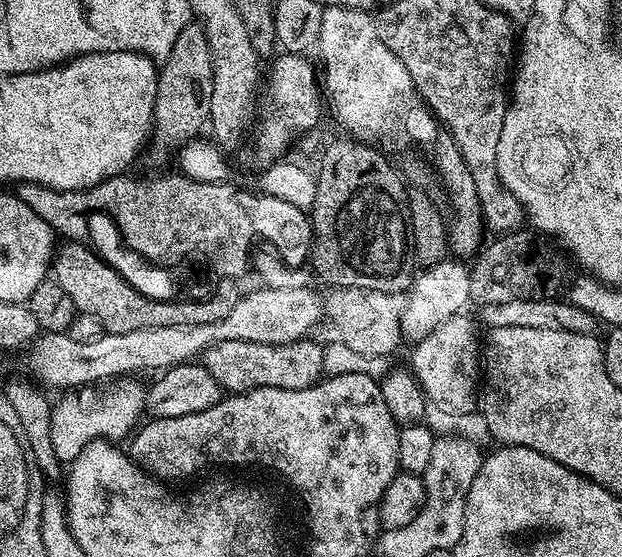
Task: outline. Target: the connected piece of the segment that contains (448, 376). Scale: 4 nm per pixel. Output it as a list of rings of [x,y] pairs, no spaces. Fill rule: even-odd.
[[[465,313],[449,316],[414,346],[412,372],[428,400],[449,414],[473,413],[479,405],[477,383],[481,381],[481,339],[477,337],[476,322],[467,316]]]

